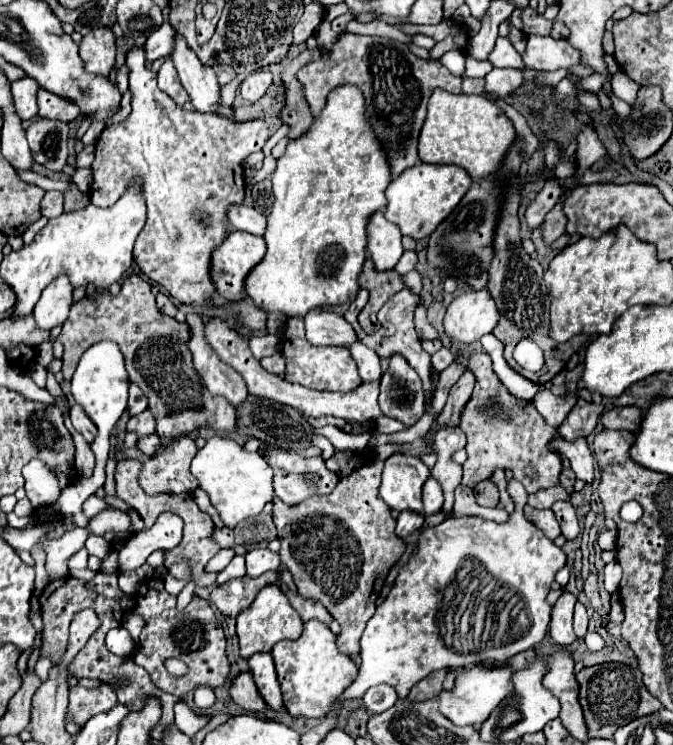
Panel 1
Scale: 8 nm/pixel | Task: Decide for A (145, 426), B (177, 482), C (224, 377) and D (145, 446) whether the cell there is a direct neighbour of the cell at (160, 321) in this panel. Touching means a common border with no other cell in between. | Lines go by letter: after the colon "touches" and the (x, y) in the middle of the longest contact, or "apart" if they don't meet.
A: touches (154, 418)
B: touches (176, 437)
C: touches (198, 372)
D: touches (159, 436)

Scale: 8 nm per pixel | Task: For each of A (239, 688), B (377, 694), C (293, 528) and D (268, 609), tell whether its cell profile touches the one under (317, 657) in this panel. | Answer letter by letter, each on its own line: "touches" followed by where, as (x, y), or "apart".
A: apart
B: apart
C: touches (340, 650)
D: touches (289, 640)

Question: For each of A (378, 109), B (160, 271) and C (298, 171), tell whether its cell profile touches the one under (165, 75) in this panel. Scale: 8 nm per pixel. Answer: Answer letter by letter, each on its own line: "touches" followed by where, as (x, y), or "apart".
A: apart
B: touches (166, 92)
C: apart

